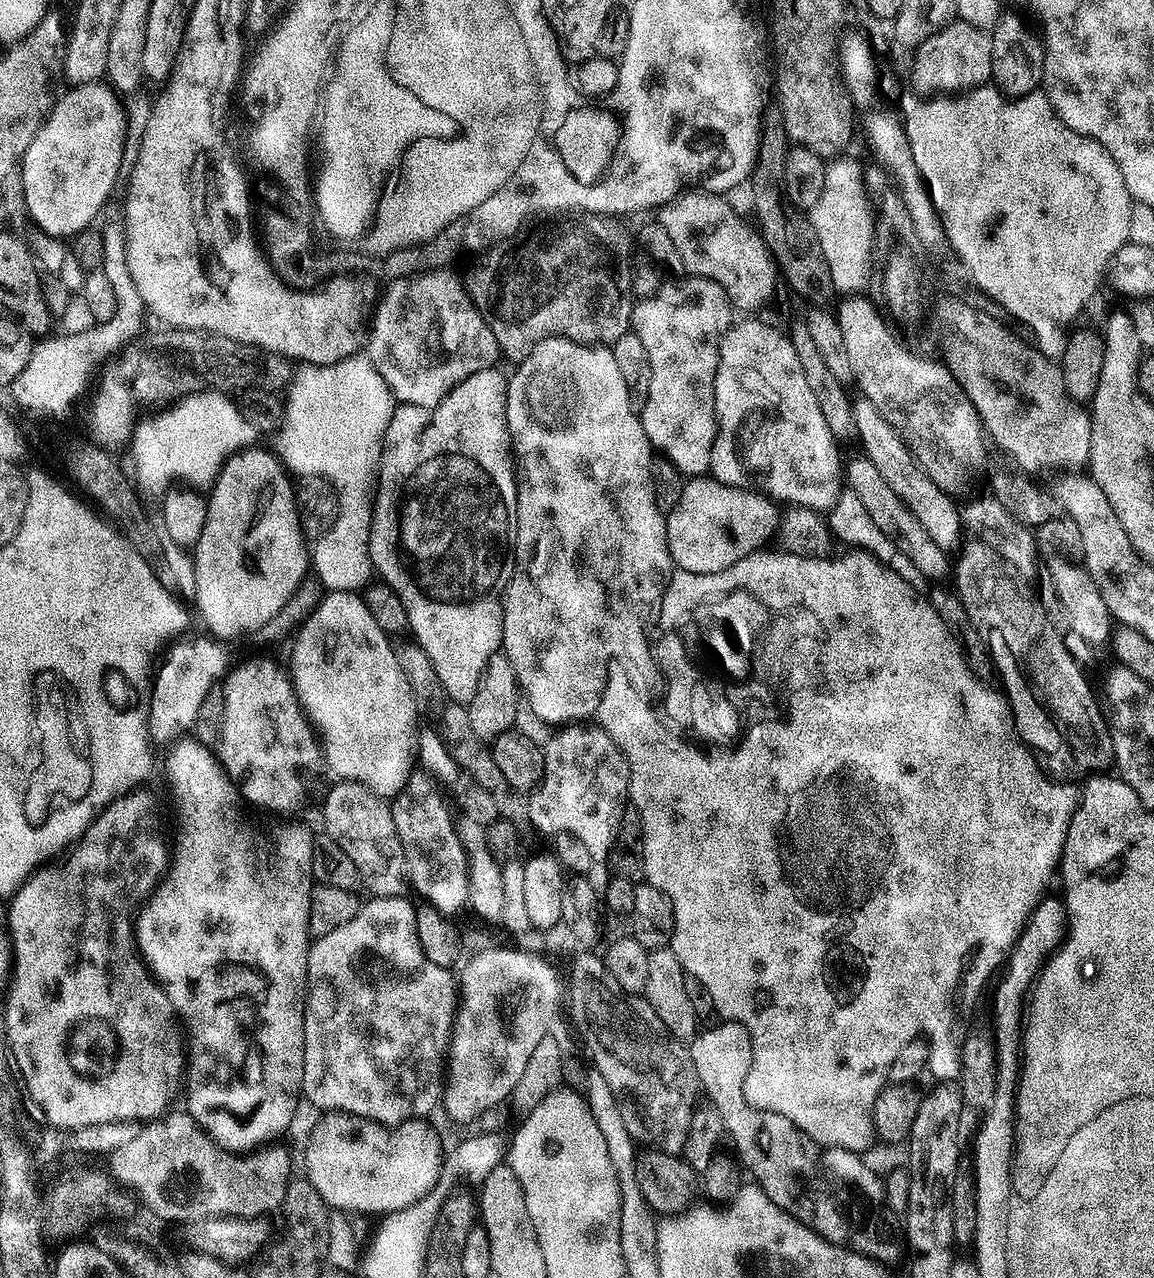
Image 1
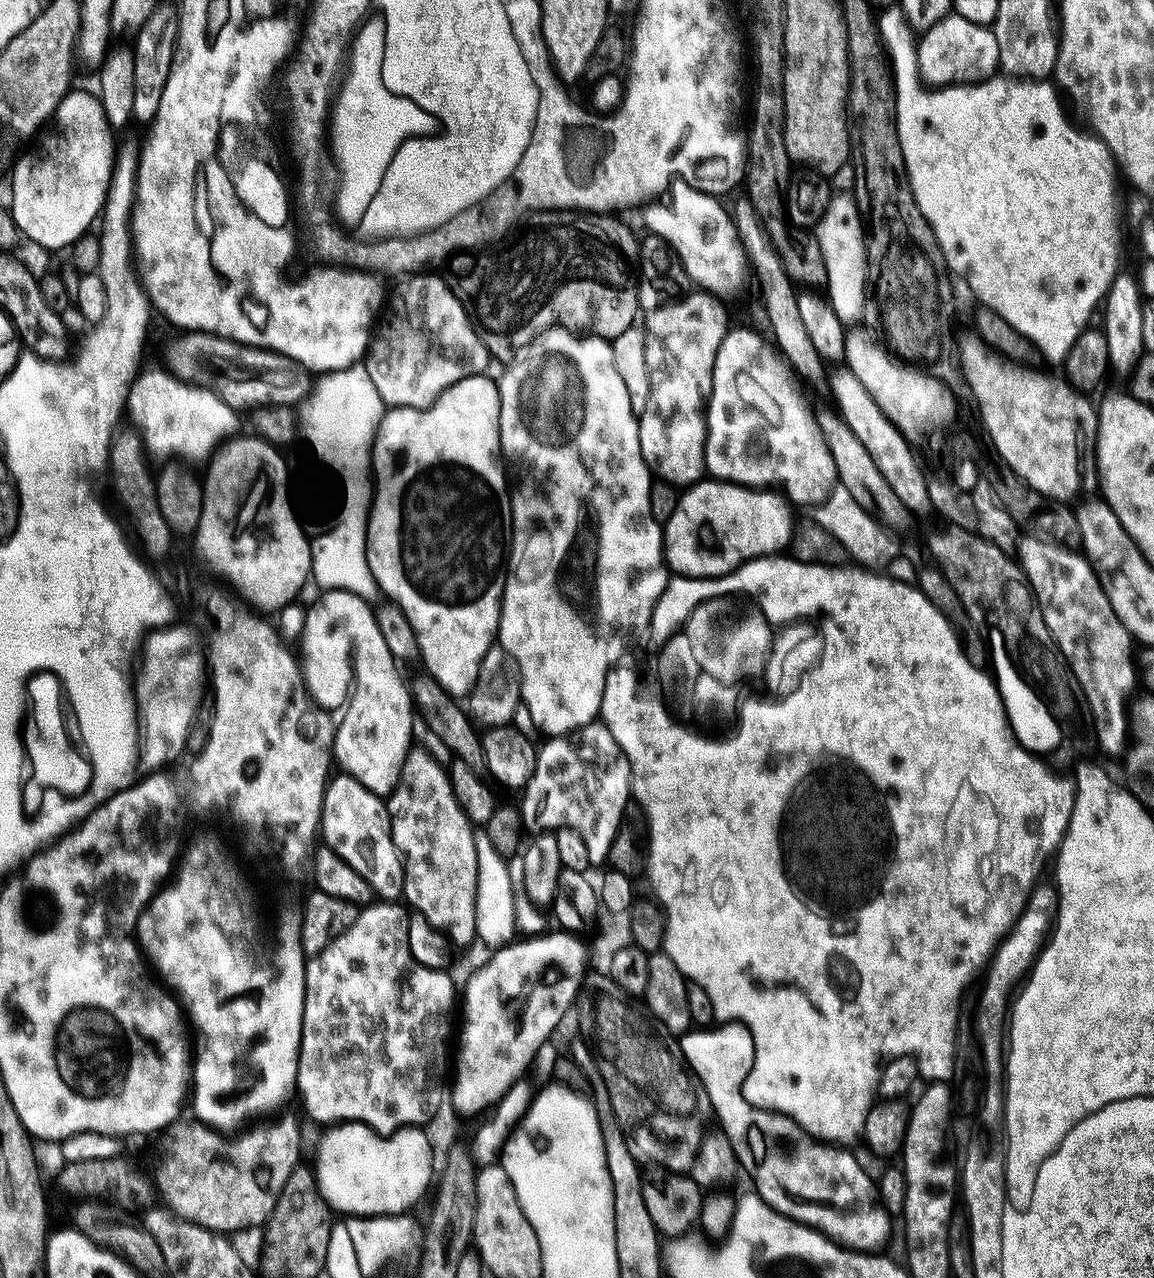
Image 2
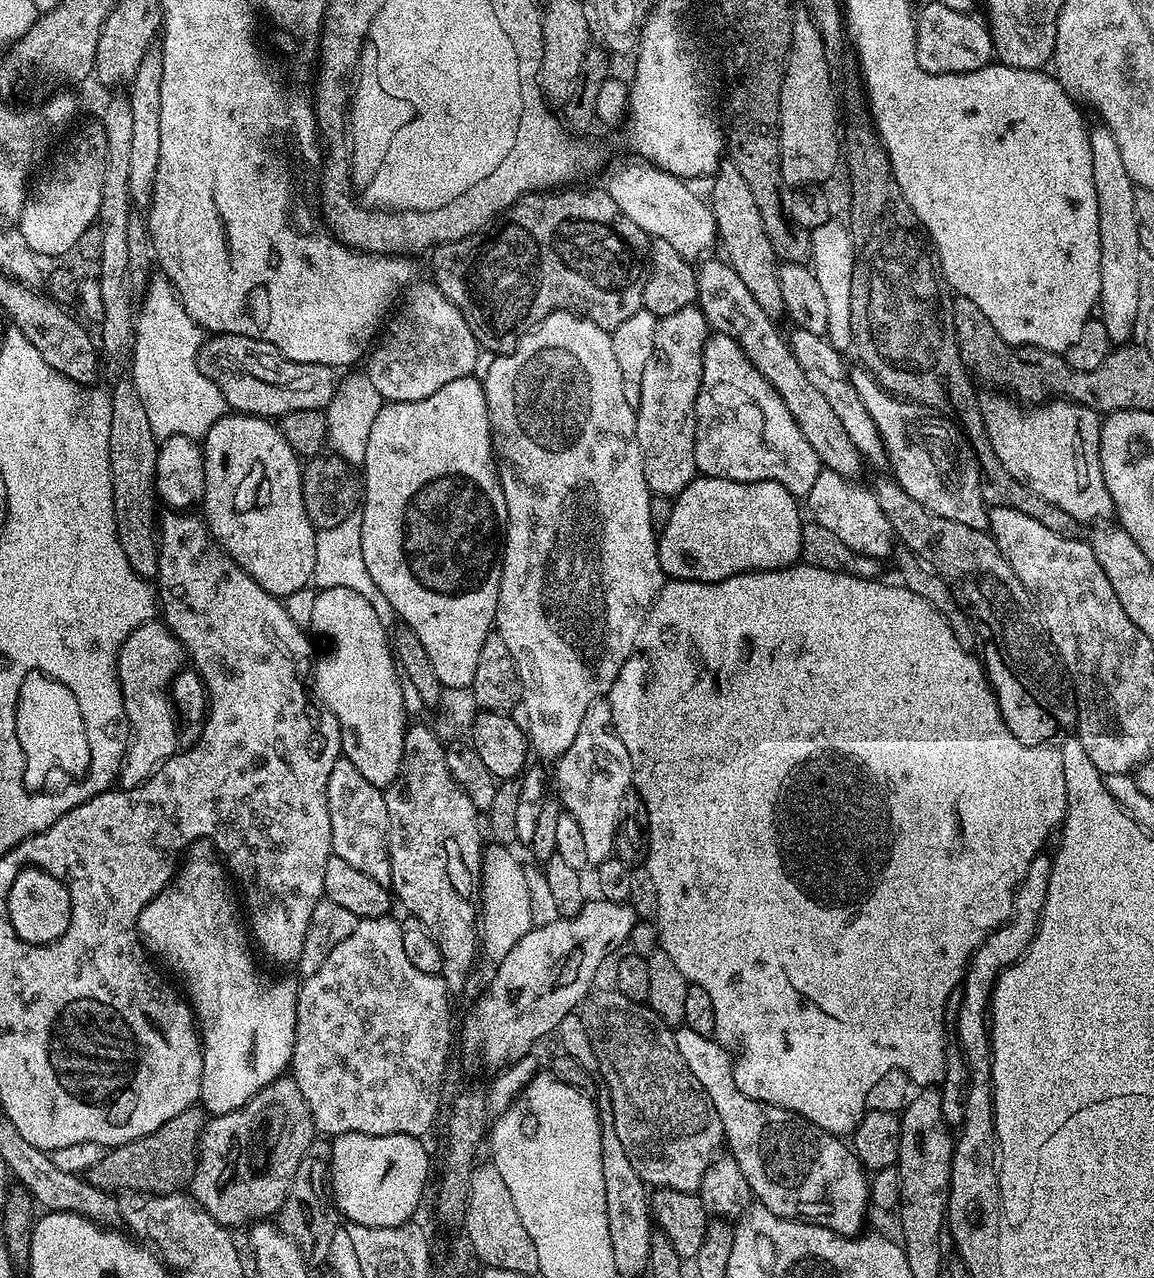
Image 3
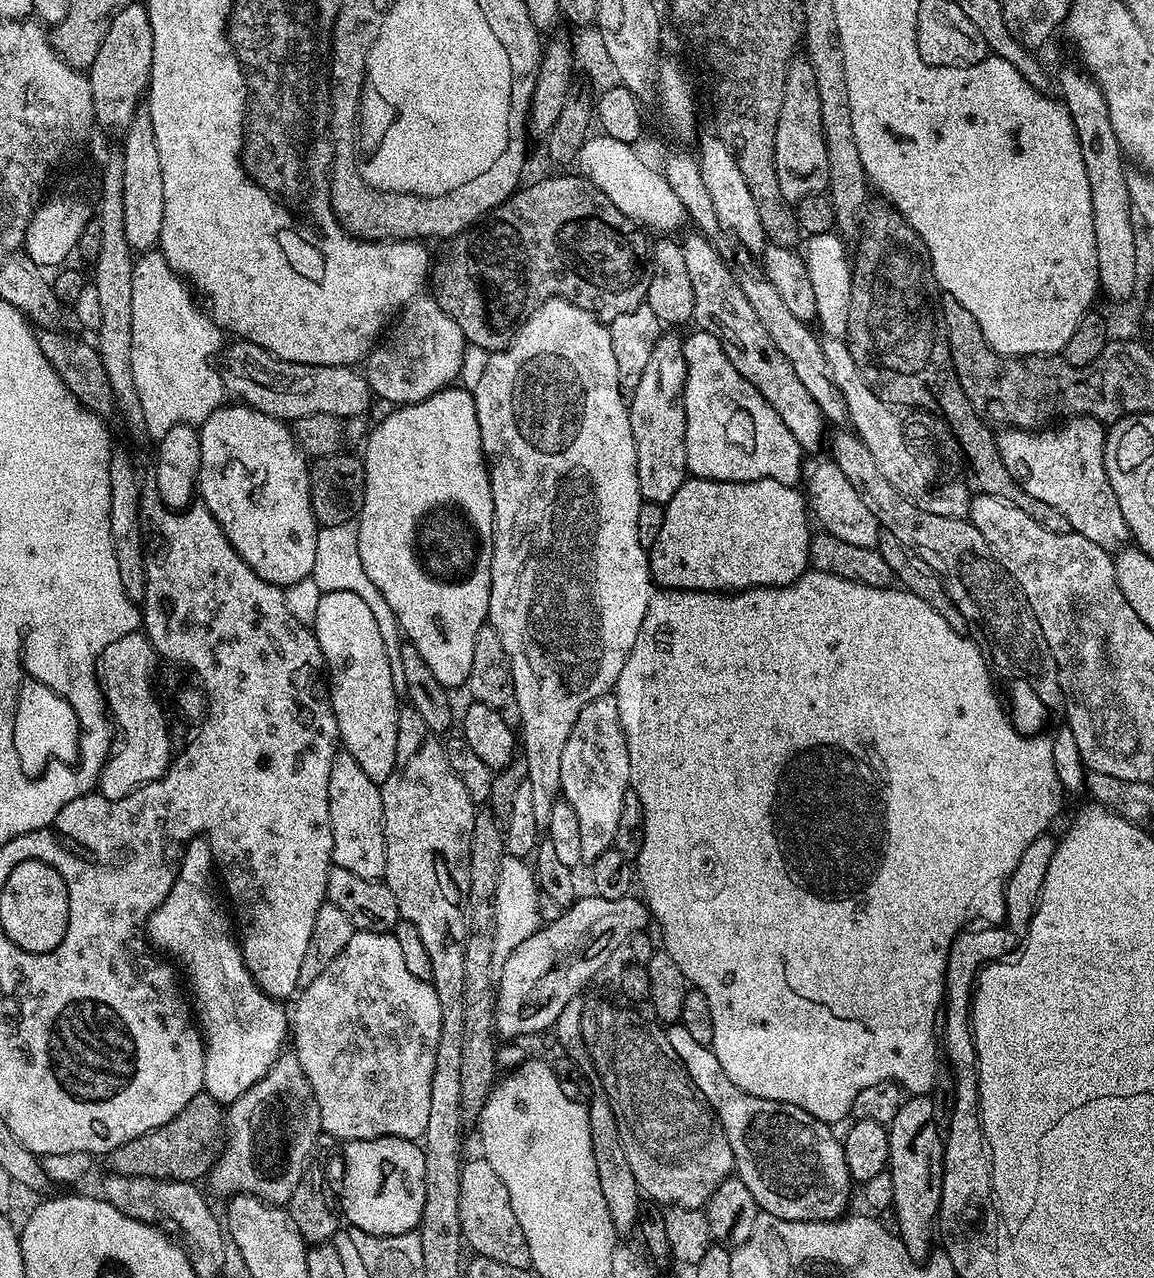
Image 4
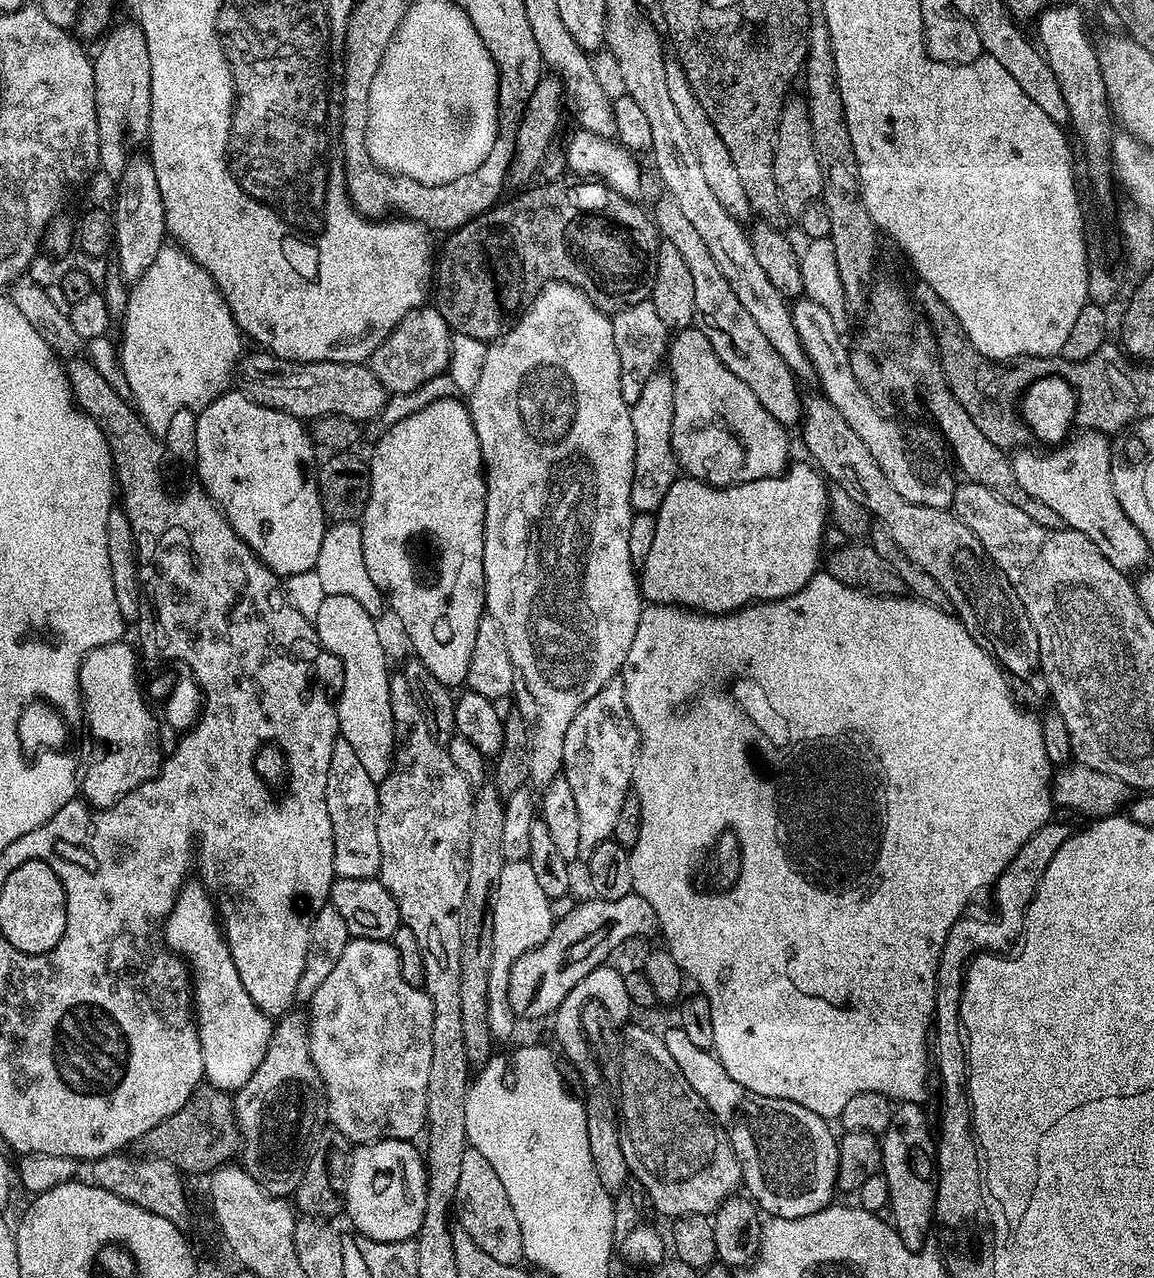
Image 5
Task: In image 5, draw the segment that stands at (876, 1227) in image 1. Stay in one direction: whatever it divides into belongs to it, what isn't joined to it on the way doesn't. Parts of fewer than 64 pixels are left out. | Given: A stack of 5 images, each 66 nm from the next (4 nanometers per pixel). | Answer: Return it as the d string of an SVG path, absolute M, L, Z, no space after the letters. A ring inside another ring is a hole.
M678 1026L663 1029L662 1035L666 1042L666 1050L670 1050L670 1058L674 1058L681 1067L691 1085L697 1084L705 1091L705 1097L712 1104L716 1120L728 1132L729 1142L732 1143L734 1154L741 1166L743 1187L748 1187L747 1195L754 1201L761 1213L768 1212L769 1217L802 1218L806 1214L814 1214L818 1210L827 1208L833 1203L838 1189L838 1136L832 1133L832 1128L825 1117L814 1114L814 1110L806 1110L806 1106L798 1106L798 1102L766 1098L762 1094L754 1094L746 1090L746 1086L738 1086L730 1074L716 1059L709 1049L694 1046L686 1035L686 1030Z

